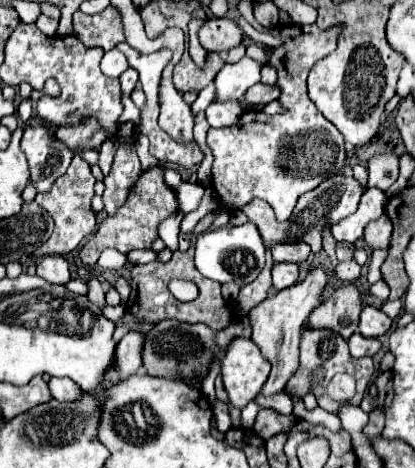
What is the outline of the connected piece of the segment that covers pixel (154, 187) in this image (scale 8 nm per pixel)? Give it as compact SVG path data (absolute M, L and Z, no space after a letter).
M153 167L145 171L137 179L137 183L131 187L127 201L113 215L105 217L99 223L93 237L81 247L81 253L79 253L81 261L89 267L95 265L99 255L107 247L113 247L121 253L129 253L133 249L149 249L151 243L157 239L157 225L169 215L173 215L175 211L177 211L177 199L175 199L175 193L171 193L171 189L163 181L163 167Z

